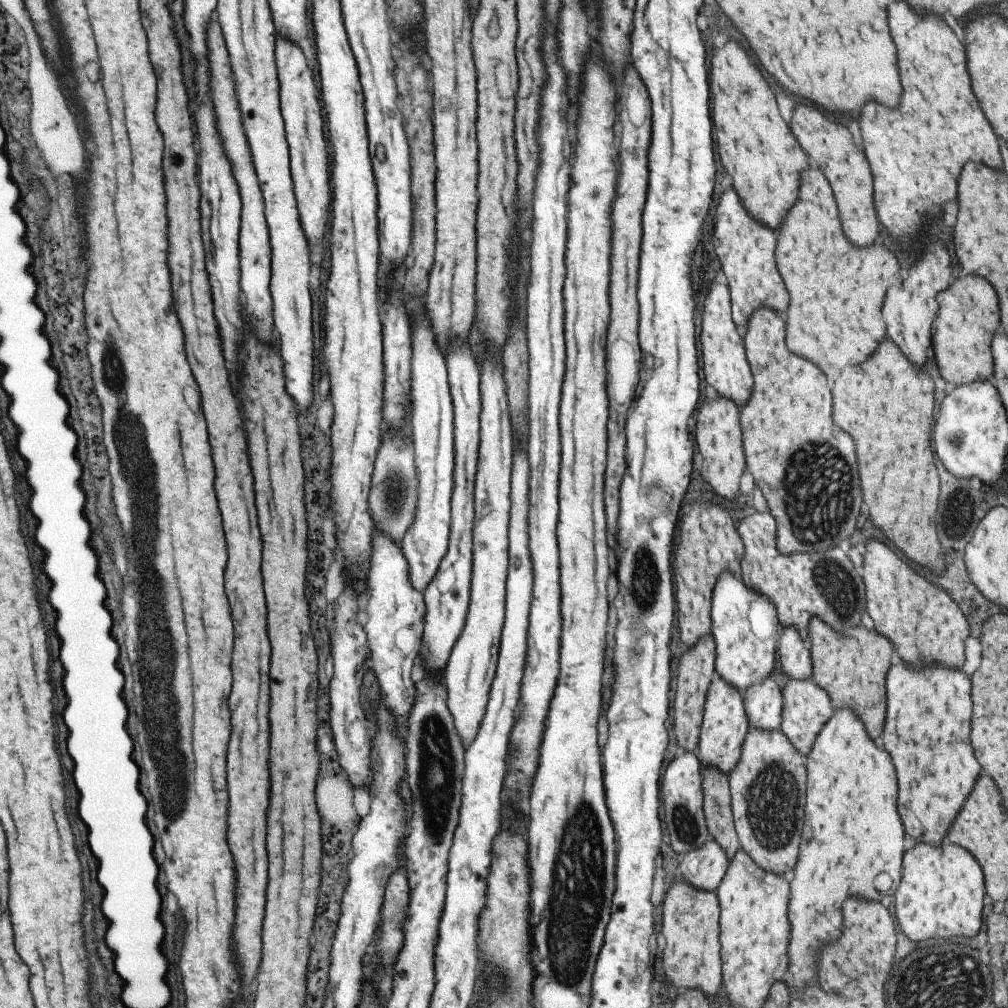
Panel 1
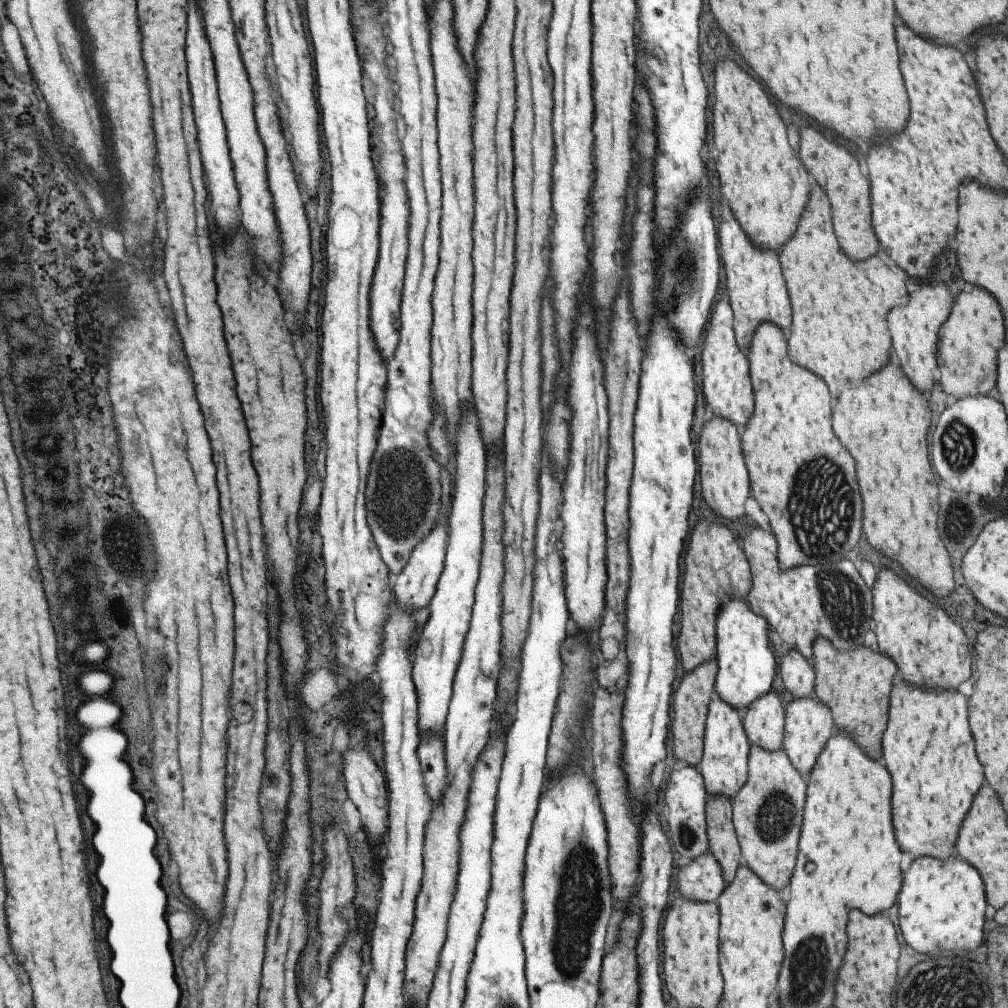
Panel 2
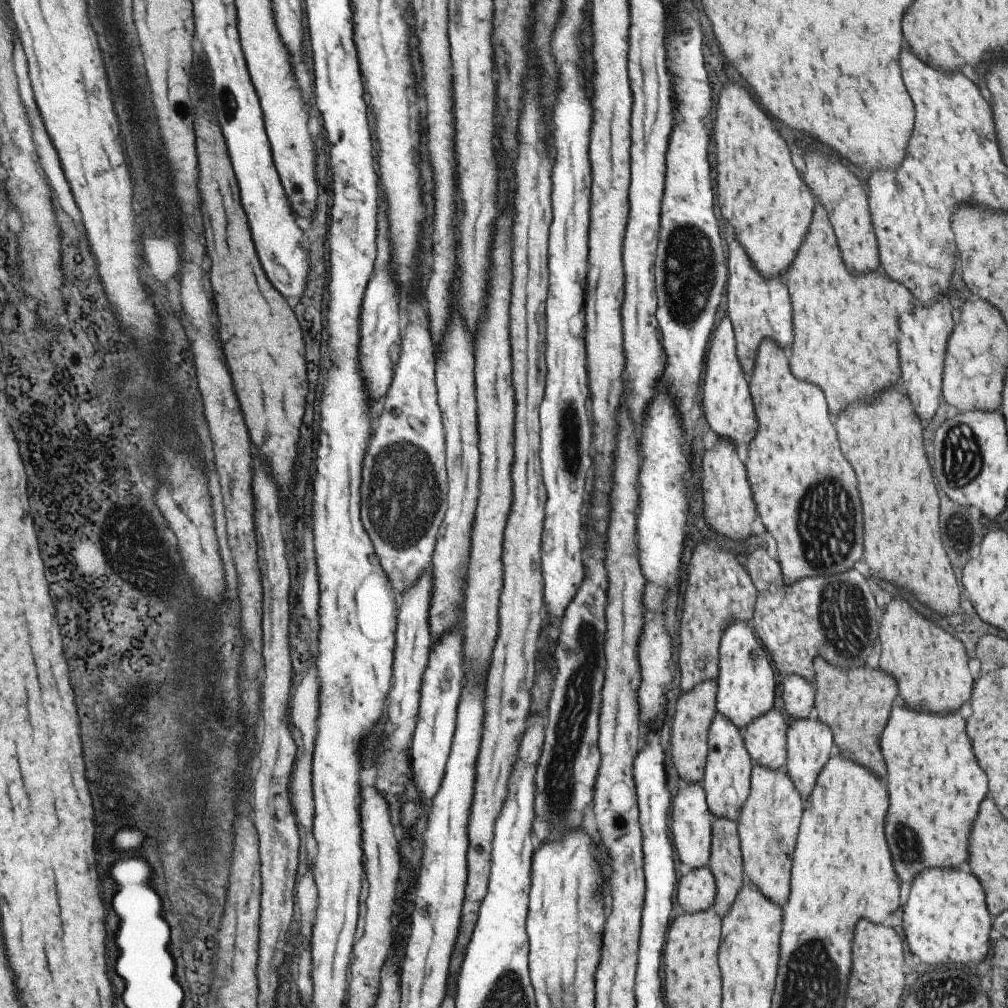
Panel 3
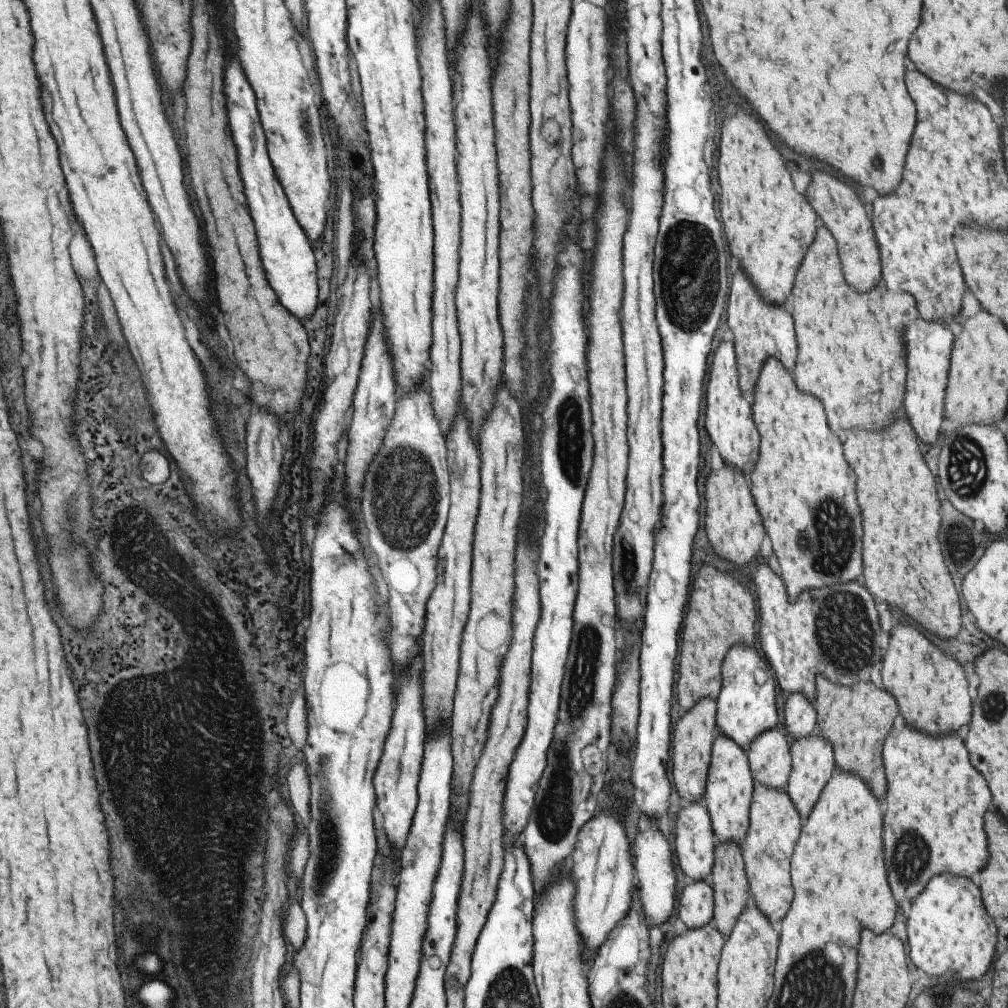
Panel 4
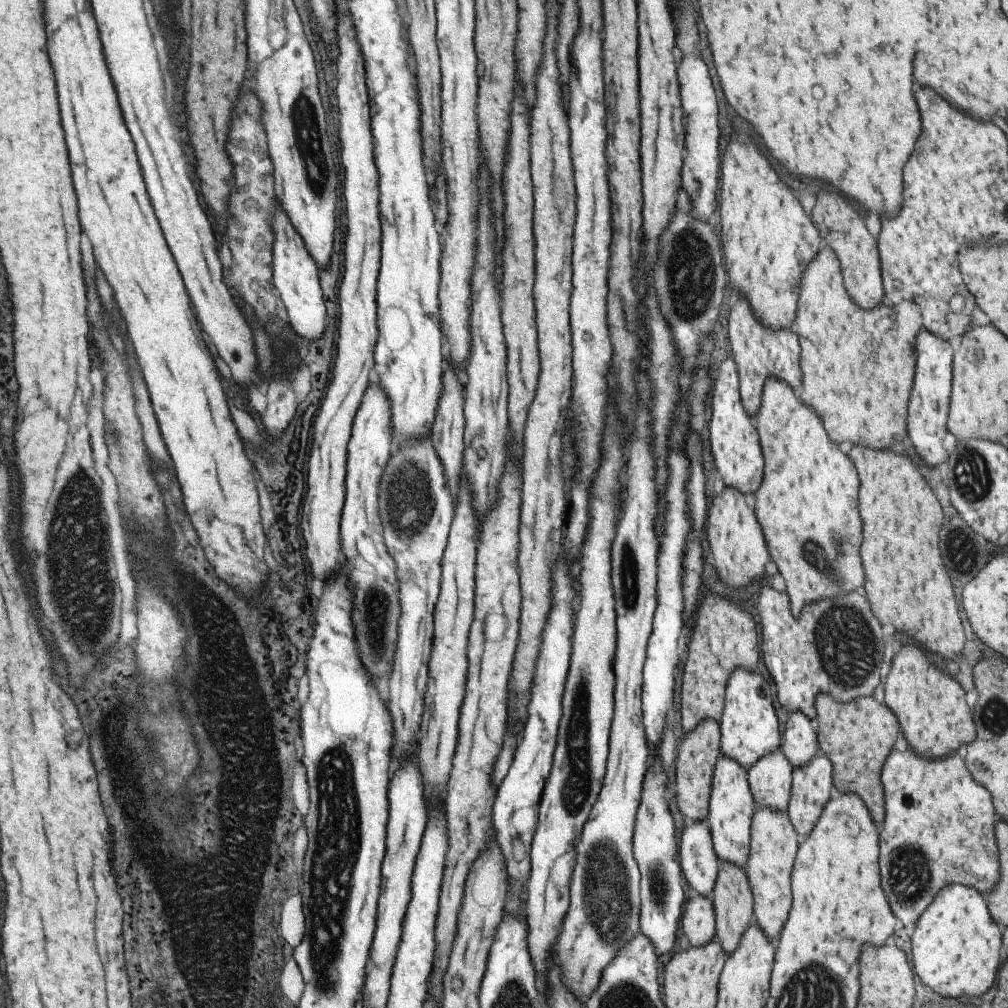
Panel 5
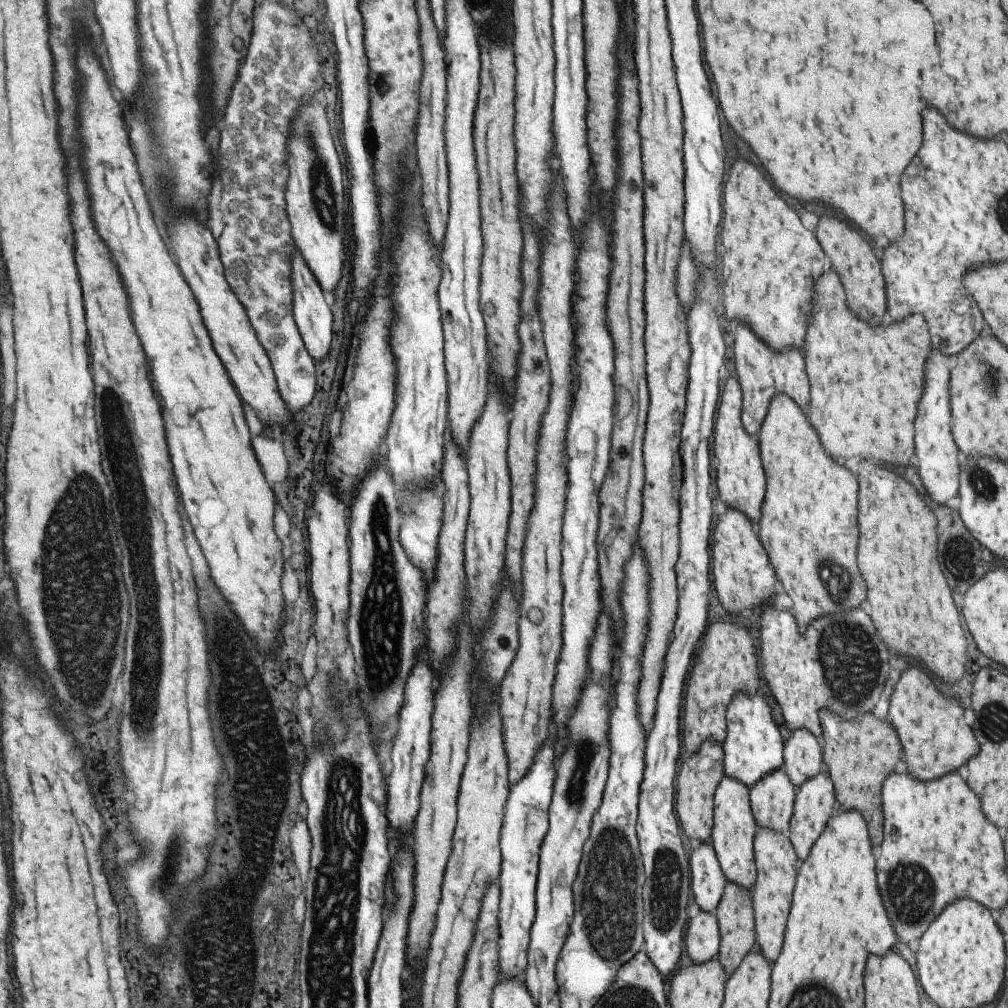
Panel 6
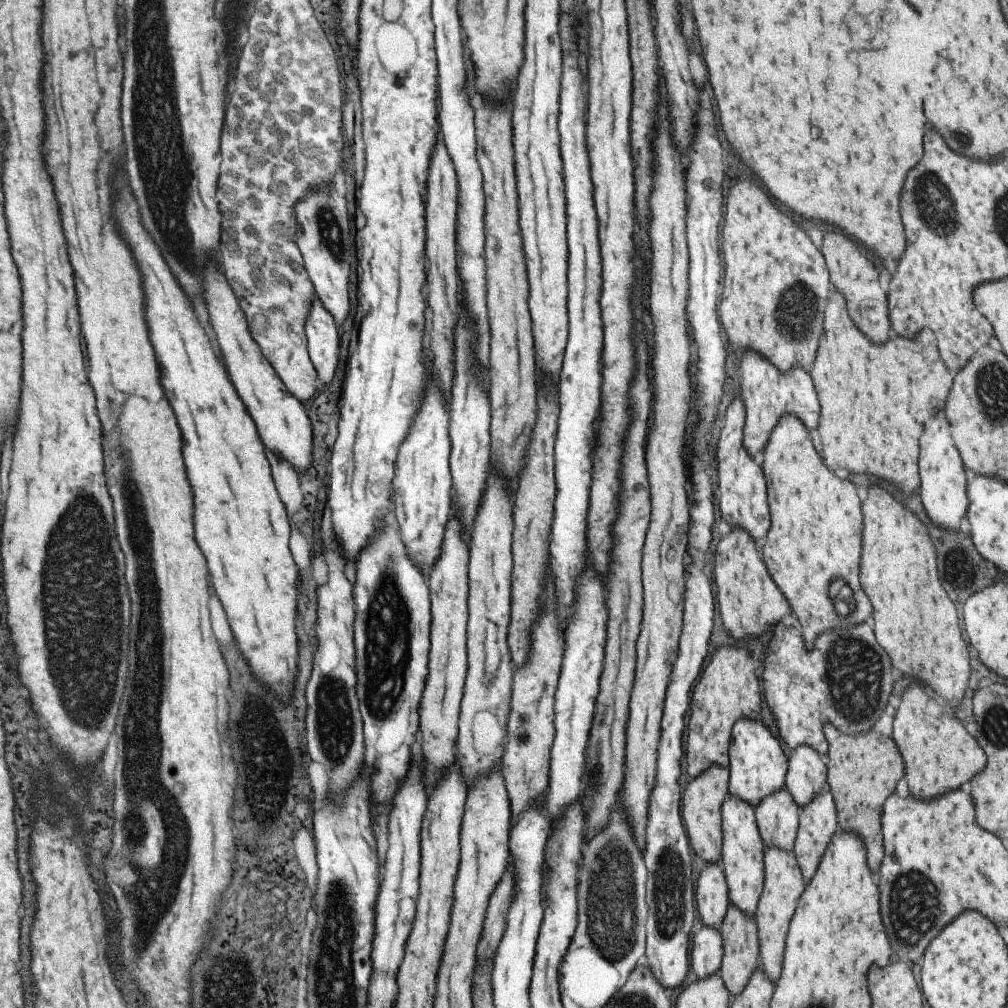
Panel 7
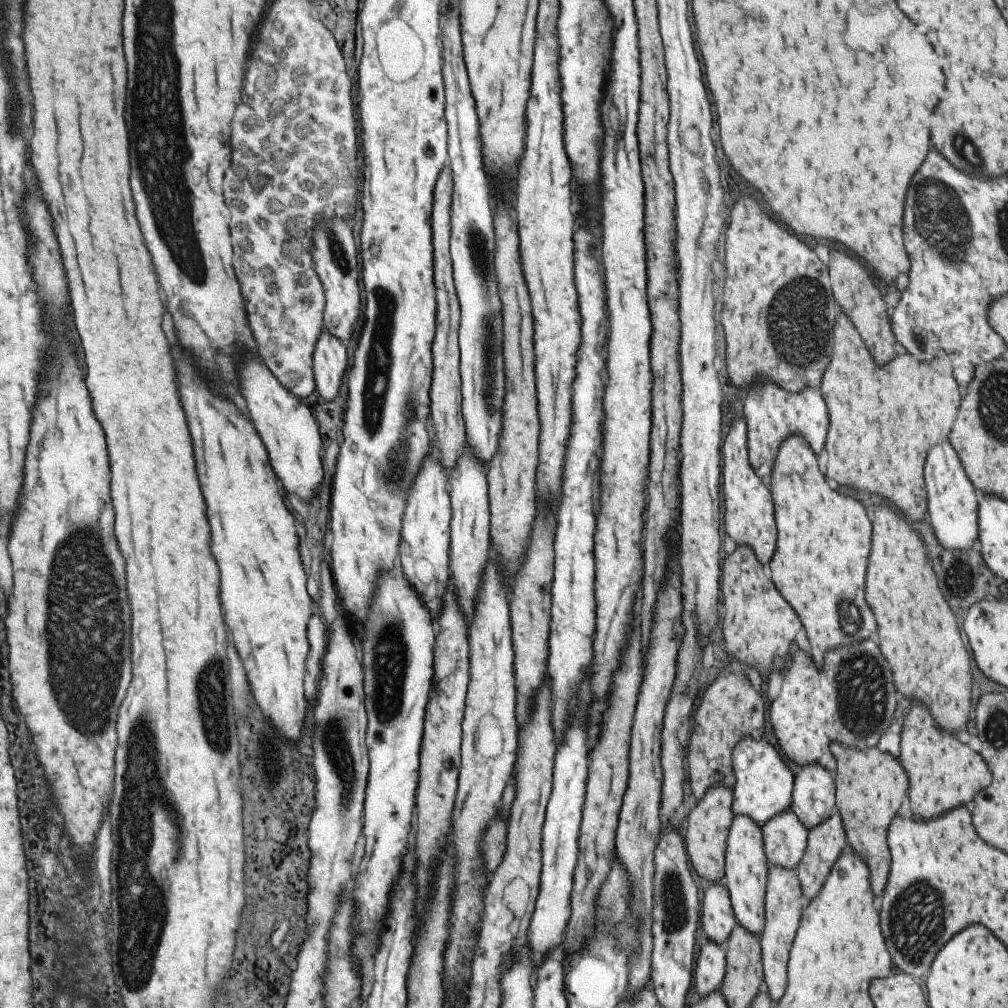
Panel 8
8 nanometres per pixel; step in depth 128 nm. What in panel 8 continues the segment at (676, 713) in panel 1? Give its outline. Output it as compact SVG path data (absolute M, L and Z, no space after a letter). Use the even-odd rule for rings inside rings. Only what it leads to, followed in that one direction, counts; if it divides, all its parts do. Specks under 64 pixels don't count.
M716 786L705 790L701 800L689 808L687 828L685 828L684 847L697 875L708 883L723 882L724 852L727 833L733 813L730 809L732 790L726 786Z

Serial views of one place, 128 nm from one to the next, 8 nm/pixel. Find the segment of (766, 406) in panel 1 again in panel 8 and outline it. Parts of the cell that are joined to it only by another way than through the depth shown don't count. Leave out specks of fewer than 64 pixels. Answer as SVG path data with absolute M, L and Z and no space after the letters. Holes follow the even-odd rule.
M797 434L787 436L775 454L769 492L777 540L767 572L773 586L793 609L805 630L811 647L810 658L819 670L827 650L867 638L875 632L875 620L863 600L863 574L871 534L867 514L857 500L835 492L827 484L815 456L807 442ZM843 600L849 600L859 608L858 615L855 606L850 604L848 607L852 621L861 620L861 636L849 636L857 627L847 624L847 616L843 616L847 608L839 604Z

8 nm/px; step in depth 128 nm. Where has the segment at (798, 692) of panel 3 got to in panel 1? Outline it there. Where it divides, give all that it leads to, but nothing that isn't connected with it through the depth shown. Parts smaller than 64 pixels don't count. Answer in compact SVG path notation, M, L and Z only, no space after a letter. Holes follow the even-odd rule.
M782 628L777 640L777 658L779 666L787 676L793 680L807 680L812 673L812 662L806 641L793 628Z

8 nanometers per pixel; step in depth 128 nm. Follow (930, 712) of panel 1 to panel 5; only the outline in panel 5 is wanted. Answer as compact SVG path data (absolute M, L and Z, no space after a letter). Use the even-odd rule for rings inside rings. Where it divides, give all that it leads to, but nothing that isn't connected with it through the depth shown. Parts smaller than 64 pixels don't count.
M893 748L881 767L880 781L884 817L879 830L879 870L881 888L893 914L903 924L915 924L925 908L933 902L933 894L947 882L971 886L984 896L999 878L997 848L993 840L993 806L989 792L973 782L963 760L957 754L947 754L939 760L925 760L913 750Z

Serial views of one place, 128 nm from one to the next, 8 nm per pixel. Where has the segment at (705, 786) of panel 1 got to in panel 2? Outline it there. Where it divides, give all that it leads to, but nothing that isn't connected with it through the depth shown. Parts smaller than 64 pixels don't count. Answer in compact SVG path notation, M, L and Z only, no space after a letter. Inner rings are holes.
M725 796L706 797L705 822L708 838L708 852L717 859L725 886L735 878L741 866L741 852L732 825L730 800Z

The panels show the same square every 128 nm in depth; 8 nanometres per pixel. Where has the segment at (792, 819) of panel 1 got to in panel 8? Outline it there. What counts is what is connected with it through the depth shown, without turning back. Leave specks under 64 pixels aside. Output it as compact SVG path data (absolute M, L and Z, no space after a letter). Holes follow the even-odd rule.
M770 865L767 871L767 884L765 887L764 925L761 934L757 937L760 942L763 988L773 1004L779 1000L779 996L783 994L783 988L785 988L789 949L801 920L804 903L805 899L801 894L796 871Z

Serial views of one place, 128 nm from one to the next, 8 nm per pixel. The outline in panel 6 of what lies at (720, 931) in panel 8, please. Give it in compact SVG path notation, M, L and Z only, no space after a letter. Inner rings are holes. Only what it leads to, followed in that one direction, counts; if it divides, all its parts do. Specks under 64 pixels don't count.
M710 842L693 843L689 852L690 892L701 912L714 914L727 884Z

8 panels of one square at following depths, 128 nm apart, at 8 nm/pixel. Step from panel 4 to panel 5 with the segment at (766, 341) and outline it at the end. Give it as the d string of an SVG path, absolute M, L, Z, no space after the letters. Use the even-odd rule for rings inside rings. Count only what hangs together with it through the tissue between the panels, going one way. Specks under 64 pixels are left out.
M733 295L729 307L727 334L731 345L730 357L734 360L738 374L741 406L750 418L759 410L763 382L767 378L773 376L773 378L785 382L795 392L799 388L799 382L801 382L801 372L799 372L799 362L797 362L799 360L799 344L790 328L769 330L757 322L743 296Z

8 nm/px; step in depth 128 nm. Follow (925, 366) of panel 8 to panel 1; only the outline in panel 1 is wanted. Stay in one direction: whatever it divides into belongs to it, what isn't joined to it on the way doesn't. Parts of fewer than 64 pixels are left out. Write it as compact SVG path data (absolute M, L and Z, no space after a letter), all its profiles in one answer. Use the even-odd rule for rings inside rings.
M817 168L801 172L801 190L797 194L797 202L787 210L777 230L775 264L791 298L787 306L789 320L785 318L785 346L789 352L811 360L831 382L845 364L859 364L875 350L877 342L885 336L885 324L881 318L883 294L887 294L889 288L901 286L899 264L883 245L857 248L845 240L841 234L831 187Z

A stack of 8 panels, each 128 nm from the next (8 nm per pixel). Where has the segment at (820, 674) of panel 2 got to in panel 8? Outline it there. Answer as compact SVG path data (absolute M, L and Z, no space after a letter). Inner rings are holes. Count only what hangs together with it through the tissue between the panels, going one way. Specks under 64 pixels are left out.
M838 742L829 744L835 762L835 810L844 828L847 846L863 858L869 873L869 890L879 894L887 882L889 870L889 850L887 829L891 820L897 816L897 808L907 791L907 775L903 767L887 752L879 752L877 747L855 750L841 746Z

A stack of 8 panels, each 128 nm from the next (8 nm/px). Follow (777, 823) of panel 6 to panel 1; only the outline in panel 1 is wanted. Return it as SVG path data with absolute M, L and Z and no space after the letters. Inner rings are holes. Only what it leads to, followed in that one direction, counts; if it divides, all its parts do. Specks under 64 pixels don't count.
M769 677L744 690L742 701L749 728L763 732L777 730L781 724L782 694Z

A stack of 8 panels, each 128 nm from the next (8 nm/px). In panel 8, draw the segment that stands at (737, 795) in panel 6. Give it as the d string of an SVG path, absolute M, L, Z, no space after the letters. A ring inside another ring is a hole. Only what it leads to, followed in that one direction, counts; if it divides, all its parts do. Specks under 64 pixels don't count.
M733 816L726 838L723 885L727 889L736 923L749 934L761 934L764 925L764 898L769 864L763 852L760 827L747 816Z

